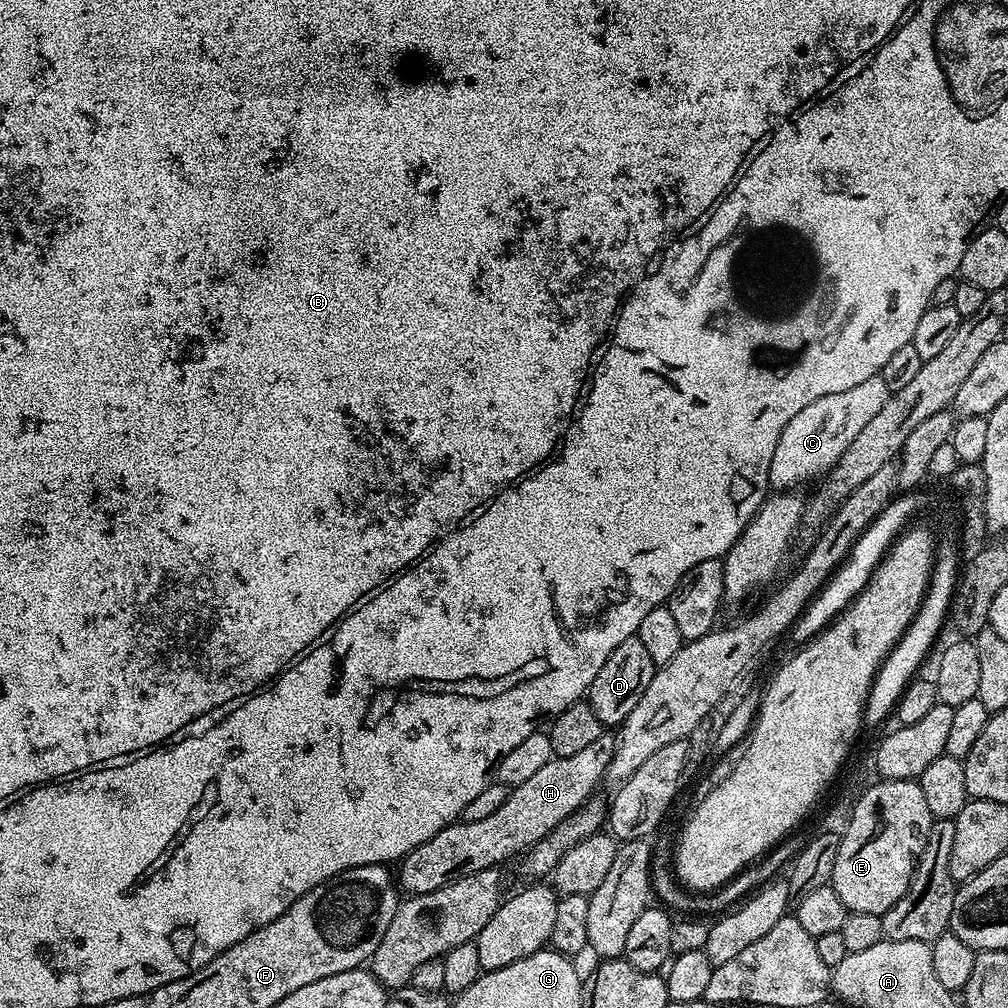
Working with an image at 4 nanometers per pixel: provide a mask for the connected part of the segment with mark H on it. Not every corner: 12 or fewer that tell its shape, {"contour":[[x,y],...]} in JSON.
{"contour":[[616,740],[556,756],[478,822],[399,861],[421,896],[500,868],[605,783]]}

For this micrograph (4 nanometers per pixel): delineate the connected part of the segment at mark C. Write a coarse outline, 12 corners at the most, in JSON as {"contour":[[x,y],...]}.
{"contour":[[878,375],[790,418],[769,485],[796,490],[827,473],[886,406]]}

